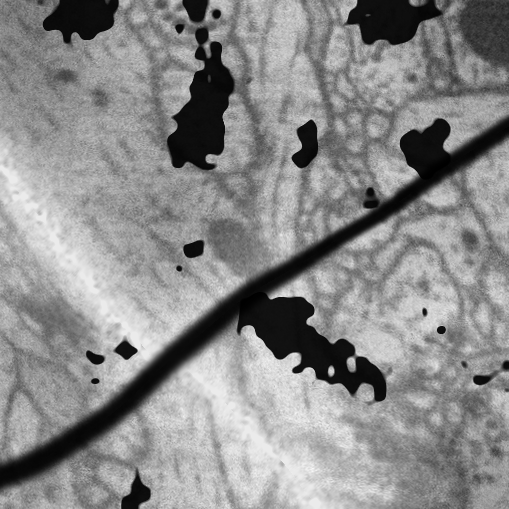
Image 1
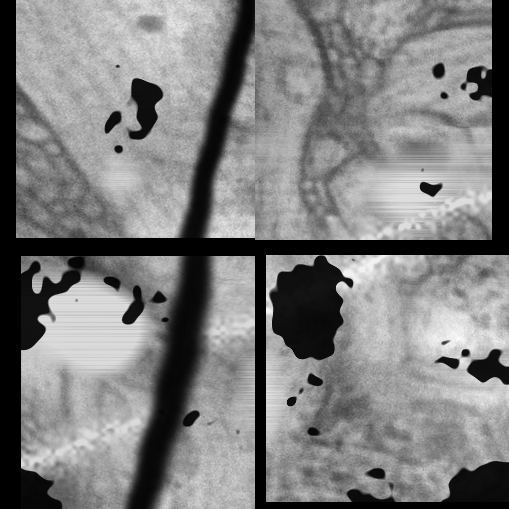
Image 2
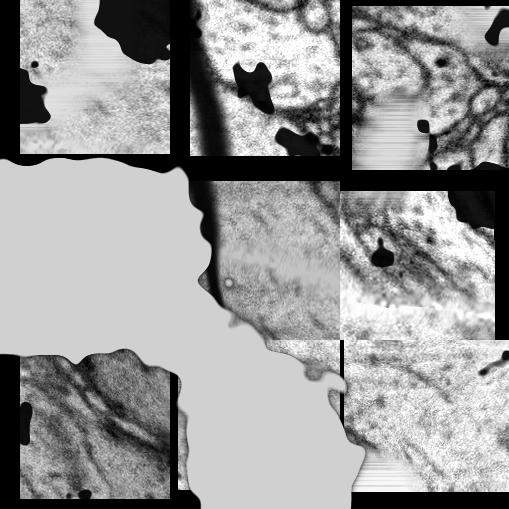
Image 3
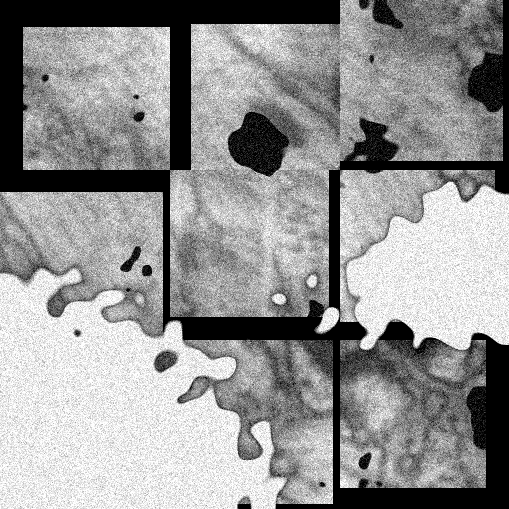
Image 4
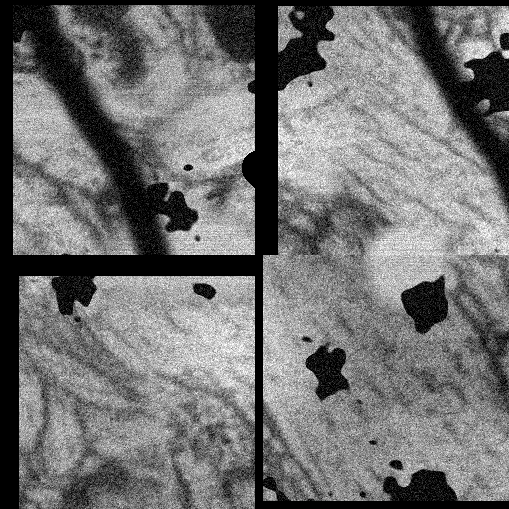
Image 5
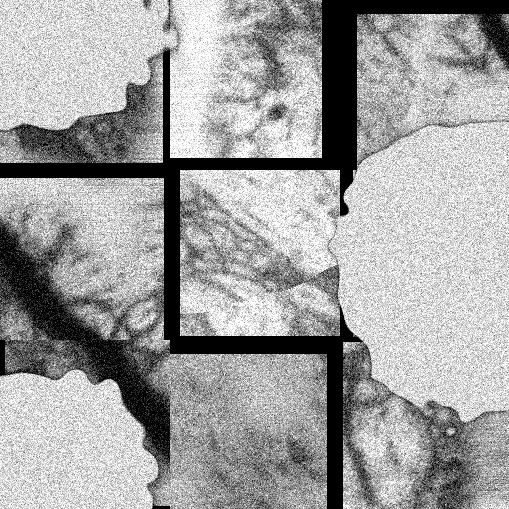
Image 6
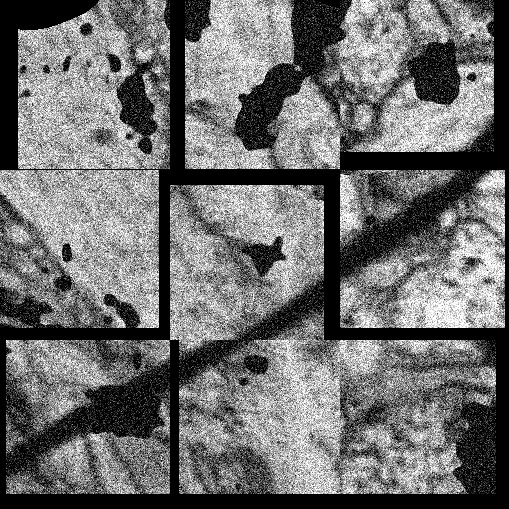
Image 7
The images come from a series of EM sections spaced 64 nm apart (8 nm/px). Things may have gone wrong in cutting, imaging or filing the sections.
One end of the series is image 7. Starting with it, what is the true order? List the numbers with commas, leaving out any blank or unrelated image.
7, 2, 1, 6, 4, 5, 3

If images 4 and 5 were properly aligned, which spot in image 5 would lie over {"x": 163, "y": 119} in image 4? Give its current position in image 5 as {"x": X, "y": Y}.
{"x": 383, "y": 159}

